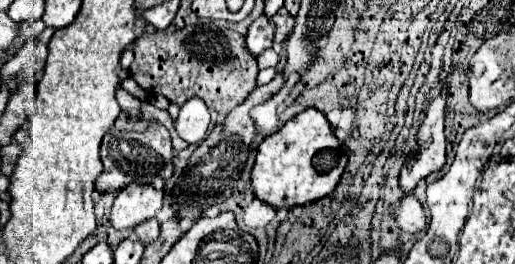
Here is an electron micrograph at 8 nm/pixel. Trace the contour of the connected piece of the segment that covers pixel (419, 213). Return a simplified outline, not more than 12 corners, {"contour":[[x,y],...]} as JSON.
{"contour":[[402,198],[396,224],[402,232],[418,234],[426,228],[422,204]]}

